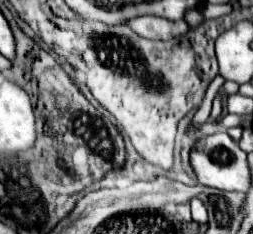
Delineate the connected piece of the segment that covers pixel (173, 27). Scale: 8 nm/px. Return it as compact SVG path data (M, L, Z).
M137 16L129 20L129 26L139 36L147 36L151 40L169 40L169 36L179 36L189 30L185 20L167 20L159 16Z

